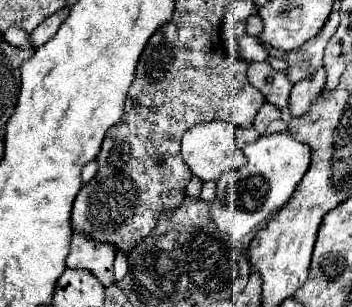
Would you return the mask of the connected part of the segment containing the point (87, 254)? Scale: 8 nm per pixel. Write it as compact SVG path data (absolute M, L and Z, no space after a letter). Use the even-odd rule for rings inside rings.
M74 232L66 266L90 270L104 286L110 286L114 282L114 256L116 248L112 246L112 242L92 242L92 238L84 238L84 234Z

